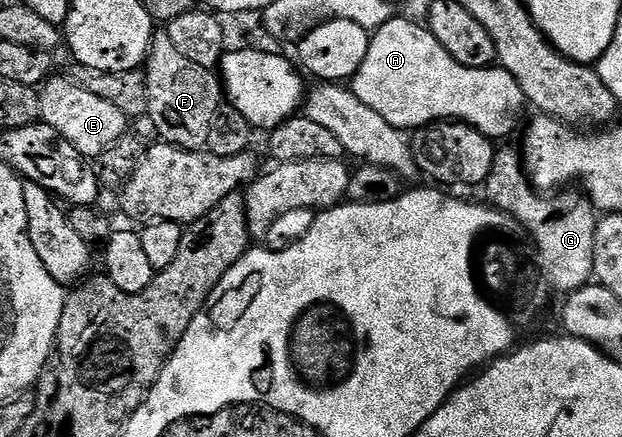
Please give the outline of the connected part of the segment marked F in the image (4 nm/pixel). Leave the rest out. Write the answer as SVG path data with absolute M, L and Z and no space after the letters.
M160 28L153 33L152 47L148 49L148 57L142 67L146 76L146 88L148 89L148 113L147 121L152 121L152 126L157 130L159 141L169 142L183 150L203 150L207 147L207 134L210 133L210 123L214 112L222 104L222 82L216 70L202 68L202 64L194 64L184 53L174 48L167 29Z

